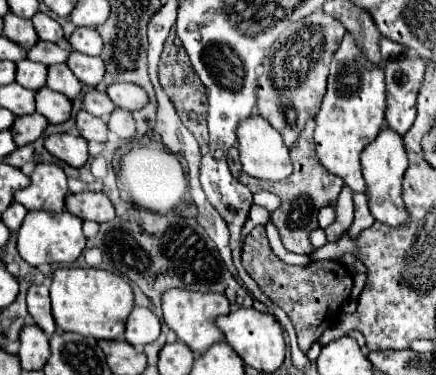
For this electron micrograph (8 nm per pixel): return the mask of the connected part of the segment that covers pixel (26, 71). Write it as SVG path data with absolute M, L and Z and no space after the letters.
M21 60L17 64L17 82L23 88L41 90L47 84L47 66L31 60Z

